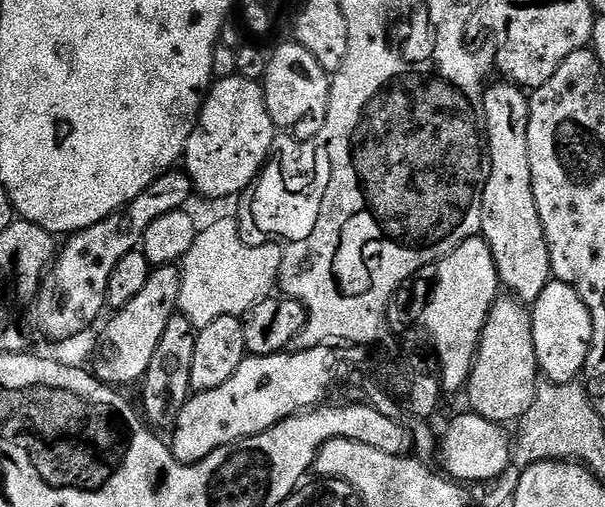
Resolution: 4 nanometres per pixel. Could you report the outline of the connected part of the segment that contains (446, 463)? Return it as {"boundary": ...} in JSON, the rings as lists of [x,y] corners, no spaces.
{"boundary":[[[466,411],[460,417],[451,421],[451,426],[441,435],[441,459],[443,455],[442,472],[456,483],[467,481],[483,481],[490,483],[496,481],[504,473],[511,462],[513,448],[512,438],[507,437],[506,428],[500,427],[496,422],[477,415],[474,411]]]}

